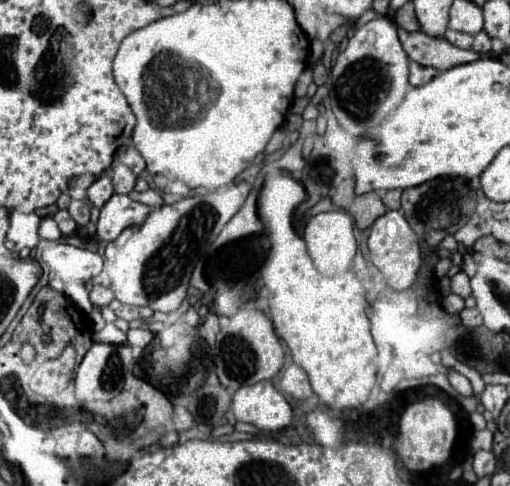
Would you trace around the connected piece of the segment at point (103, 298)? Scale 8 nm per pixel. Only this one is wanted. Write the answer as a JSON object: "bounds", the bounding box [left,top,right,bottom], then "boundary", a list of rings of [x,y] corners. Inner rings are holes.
{"bounds":[90,285,114,307],"boundary":[[[94,285],[92,291],[90,291],[90,301],[92,301],[92,305],[96,305],[96,307],[108,305],[112,299],[114,299],[114,293],[112,293],[108,287]]]}

